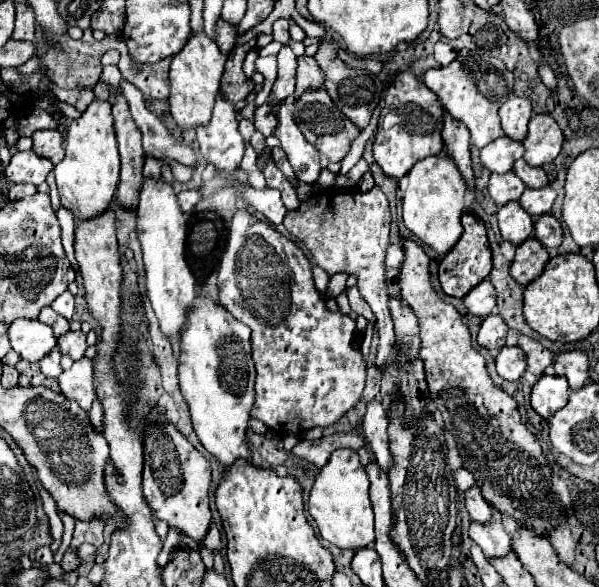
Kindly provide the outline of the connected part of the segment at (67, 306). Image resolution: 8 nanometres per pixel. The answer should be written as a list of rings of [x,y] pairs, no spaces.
[[[65,290],[65,292],[51,304],[51,308],[53,308],[57,314],[65,316],[67,320],[71,320],[73,310],[75,310],[75,296],[73,296],[69,290]]]

